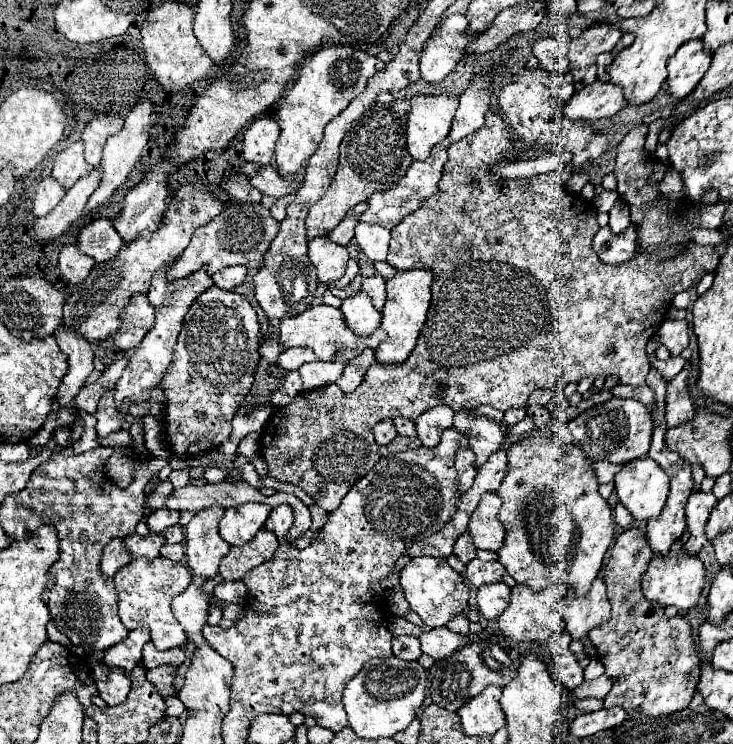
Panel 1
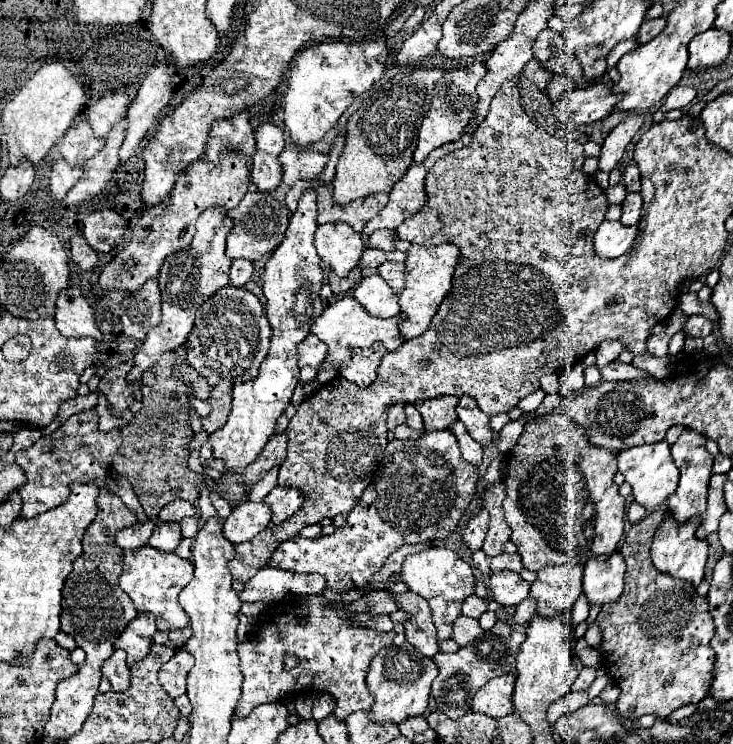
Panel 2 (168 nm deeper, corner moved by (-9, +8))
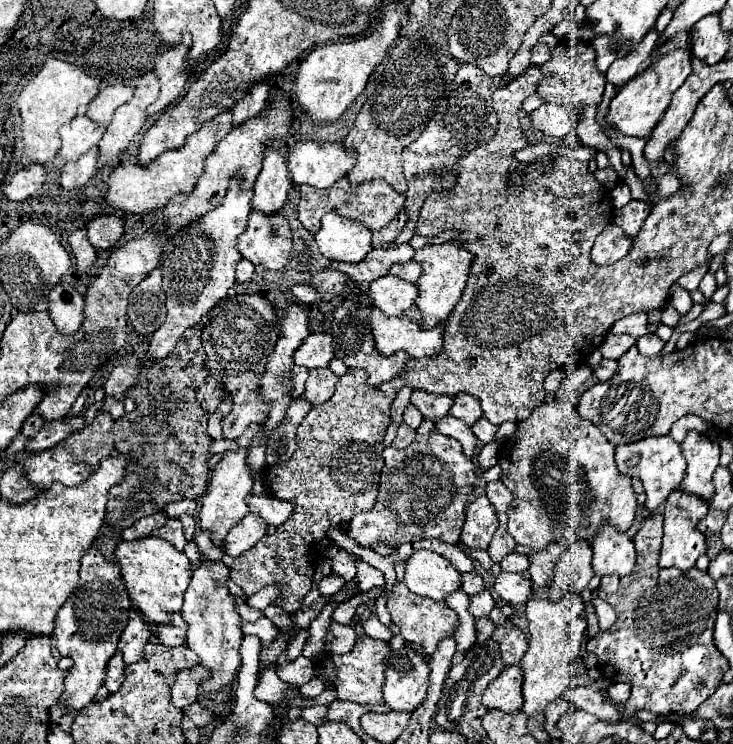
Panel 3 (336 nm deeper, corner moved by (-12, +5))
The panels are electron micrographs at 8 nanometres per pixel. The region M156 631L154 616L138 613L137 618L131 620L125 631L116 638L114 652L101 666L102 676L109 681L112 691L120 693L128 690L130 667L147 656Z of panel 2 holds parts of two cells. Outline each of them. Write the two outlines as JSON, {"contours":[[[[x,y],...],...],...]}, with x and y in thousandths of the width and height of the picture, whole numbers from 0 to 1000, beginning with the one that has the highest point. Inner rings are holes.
{"contours":[[[[188,824],[187,831],[179,833],[171,848],[158,858],[156,872],[165,872],[165,875],[172,876],[173,894],[179,897],[201,882],[213,848],[210,828],[202,824]]],[[[156,872],[151,882],[143,886],[138,895],[139,909],[143,910],[153,929],[164,931],[175,927],[177,922],[177,895],[173,894],[173,880],[165,872]]]]}

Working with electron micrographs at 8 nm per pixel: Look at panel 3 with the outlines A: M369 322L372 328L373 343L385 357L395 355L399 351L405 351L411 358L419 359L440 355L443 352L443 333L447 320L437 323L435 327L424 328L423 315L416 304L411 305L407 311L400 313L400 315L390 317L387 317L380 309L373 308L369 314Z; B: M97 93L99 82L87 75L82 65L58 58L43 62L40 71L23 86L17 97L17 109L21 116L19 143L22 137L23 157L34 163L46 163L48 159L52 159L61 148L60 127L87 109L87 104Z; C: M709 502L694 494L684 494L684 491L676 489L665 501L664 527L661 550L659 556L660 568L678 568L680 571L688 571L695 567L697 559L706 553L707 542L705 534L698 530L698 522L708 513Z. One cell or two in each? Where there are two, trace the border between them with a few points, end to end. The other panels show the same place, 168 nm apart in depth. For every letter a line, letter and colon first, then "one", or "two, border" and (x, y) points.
A: one
B: one
C: one

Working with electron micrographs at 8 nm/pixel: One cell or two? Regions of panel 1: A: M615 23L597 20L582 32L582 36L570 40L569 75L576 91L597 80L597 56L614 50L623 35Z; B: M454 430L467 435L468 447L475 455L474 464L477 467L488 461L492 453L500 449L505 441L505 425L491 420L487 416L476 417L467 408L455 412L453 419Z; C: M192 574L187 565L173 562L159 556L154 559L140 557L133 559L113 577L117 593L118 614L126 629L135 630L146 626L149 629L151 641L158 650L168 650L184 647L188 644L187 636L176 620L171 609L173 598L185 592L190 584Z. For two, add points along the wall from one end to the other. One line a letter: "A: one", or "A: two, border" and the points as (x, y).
A: one
B: one
C: one

